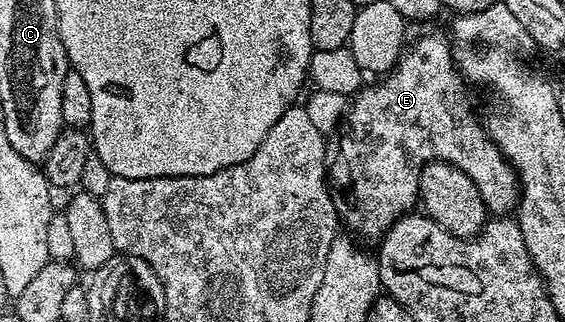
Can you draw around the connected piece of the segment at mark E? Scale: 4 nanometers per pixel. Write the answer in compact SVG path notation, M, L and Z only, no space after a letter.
M427 33L424 37L419 37L415 42L410 42L409 48L399 58L399 62L395 64L395 68L386 74L376 85L370 83L364 84L357 93L350 98L349 108L345 114L345 124L342 126L341 132L338 134L339 146L334 146L333 156L329 161L329 188L331 191L331 199L335 204L335 211L340 222L343 221L348 225L352 234L358 235L360 238L368 237L372 243L378 242L383 234L391 228L394 221L401 217L408 216L412 212L411 208L416 208L419 200L419 176L424 167L431 161L444 161L453 167L457 167L461 171L465 171L465 175L469 175L469 179L473 179L473 183L477 183L477 191L481 191L481 199L487 204L488 210L495 215L507 215L518 206L521 200L521 186L517 176L517 171L507 162L503 152L497 148L495 142L487 136L486 128L475 118L475 113L471 110L471 101L467 98L468 82L462 73L455 67L455 53L450 40L446 41L439 33Z

